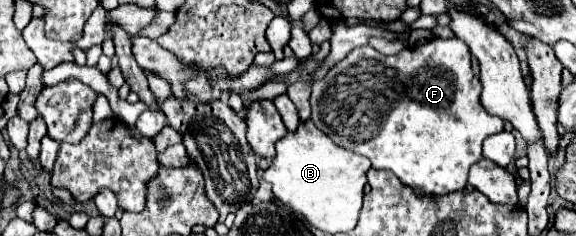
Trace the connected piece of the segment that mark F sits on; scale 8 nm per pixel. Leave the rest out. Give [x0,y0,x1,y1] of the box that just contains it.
[309,37,503,195]

